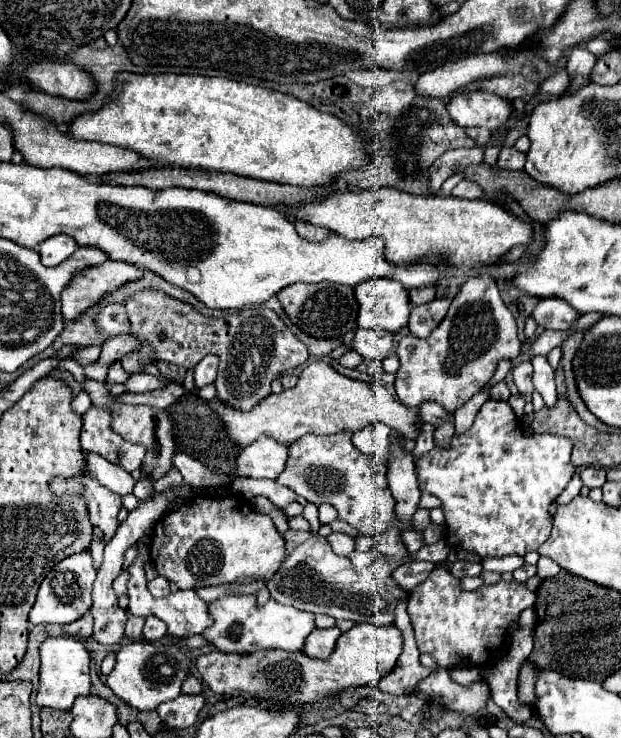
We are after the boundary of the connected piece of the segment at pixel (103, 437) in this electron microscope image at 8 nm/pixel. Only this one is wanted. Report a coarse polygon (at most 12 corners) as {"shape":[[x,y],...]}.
{"shape":[[113,410],[83,414],[81,448],[127,472],[139,470],[145,446],[113,432]]}

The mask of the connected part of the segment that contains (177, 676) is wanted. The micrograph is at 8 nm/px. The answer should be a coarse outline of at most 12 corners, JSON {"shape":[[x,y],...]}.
{"shape":[[131,642],[107,686],[135,710],[181,694],[189,658]]}

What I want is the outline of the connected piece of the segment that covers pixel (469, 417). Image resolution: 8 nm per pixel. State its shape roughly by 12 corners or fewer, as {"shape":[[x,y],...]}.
{"shape":[[480,391],[454,414],[456,434],[472,426],[489,392]]}

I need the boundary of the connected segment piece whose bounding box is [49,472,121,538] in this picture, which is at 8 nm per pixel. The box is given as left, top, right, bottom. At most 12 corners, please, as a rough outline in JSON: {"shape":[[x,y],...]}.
{"shape":[[89,472],[57,476],[57,498],[83,500],[91,524],[113,536],[121,496],[103,488]]}

